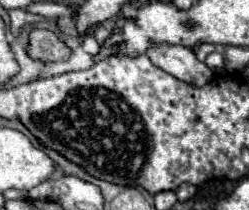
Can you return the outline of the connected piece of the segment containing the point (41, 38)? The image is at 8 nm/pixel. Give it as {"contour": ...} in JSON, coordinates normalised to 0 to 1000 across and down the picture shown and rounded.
{"contour":[[[141,138],[141,148],[124,148],[116,262],[133,281],[165,281],[181,300],[205,300],[205,290],[277,281],[285,243],[221,176],[221,157],[181,148],[181,138]]]}

